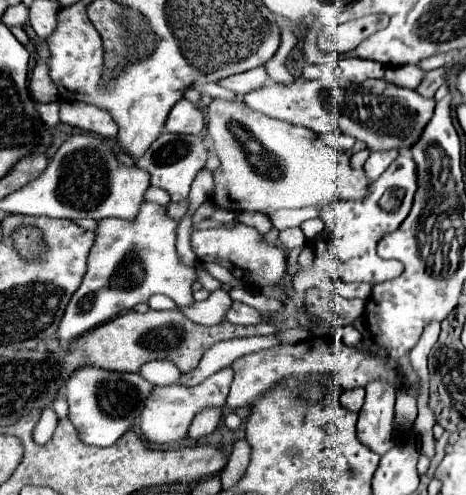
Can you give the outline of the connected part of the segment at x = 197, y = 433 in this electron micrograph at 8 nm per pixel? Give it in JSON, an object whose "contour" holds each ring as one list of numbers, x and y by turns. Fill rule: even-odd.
{"contour":[[204,409,202,413,198,413,198,417,194,417,189,427,189,438,198,439,202,435,212,433,220,421,220,415,222,415,222,409]]}

